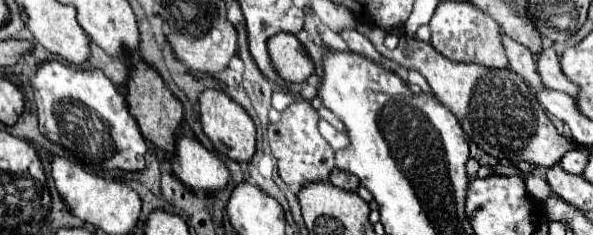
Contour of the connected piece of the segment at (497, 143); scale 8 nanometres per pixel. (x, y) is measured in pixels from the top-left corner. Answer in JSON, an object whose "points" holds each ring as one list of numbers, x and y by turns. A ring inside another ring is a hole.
{"points":[[358,22,356,29,365,35,373,45,378,49,382,49,382,55,386,55,388,59,404,66,406,69,414,69,418,71,430,85,434,97,456,115,458,121,462,121,462,129,464,133,480,147,484,149,488,155,496,157,496,159,510,159,510,161,528,161,534,163,538,167,552,167,554,163,558,163,562,159,564,153,568,153,570,149,574,149,574,143,570,139,566,139,564,135,560,135,554,127,554,123,546,117,544,109,540,107,538,99,532,95,530,87,524,83,524,79,520,75,516,75,510,69,488,69,482,65,474,65,474,63,454,63,450,59,446,59,444,55,440,55,430,43,418,41,418,39,408,39,406,35,400,35,400,43,396,49,387,49,384,45,385,32,379,27,370,23]]}

